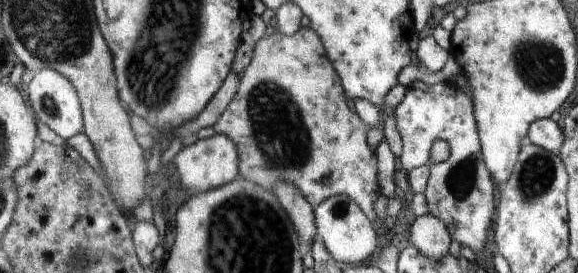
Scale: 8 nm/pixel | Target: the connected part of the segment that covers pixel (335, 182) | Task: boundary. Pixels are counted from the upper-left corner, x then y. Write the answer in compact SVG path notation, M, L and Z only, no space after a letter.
M306 23L292 36L276 30L256 41L251 63L239 77L235 97L213 128L216 134L225 134L238 145L240 178L247 178L271 191L282 180L292 183L313 208L331 197L345 195L359 202L360 209L372 221L378 221L374 201L380 191L376 181L368 185L370 179L376 179L376 157L366 145L368 129L364 127L364 121L348 109L344 93L342 79L314 30Z

